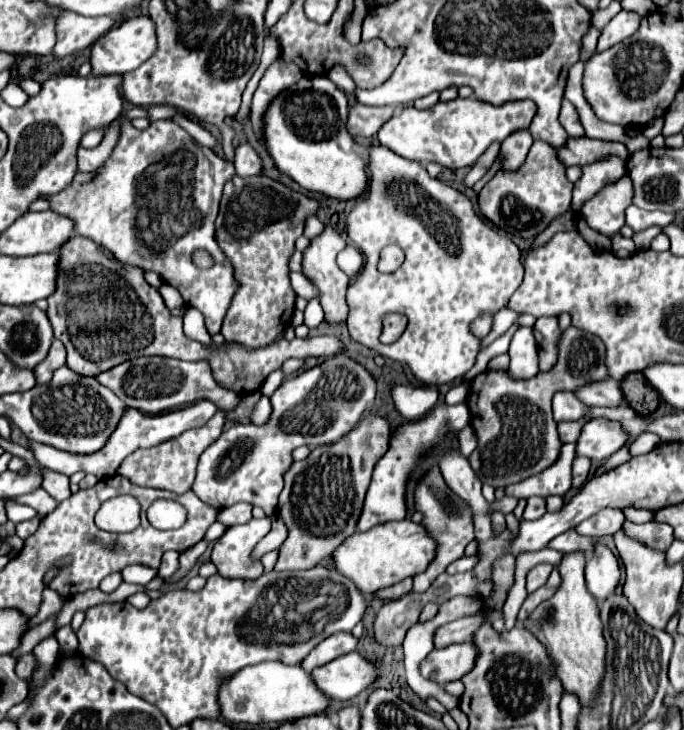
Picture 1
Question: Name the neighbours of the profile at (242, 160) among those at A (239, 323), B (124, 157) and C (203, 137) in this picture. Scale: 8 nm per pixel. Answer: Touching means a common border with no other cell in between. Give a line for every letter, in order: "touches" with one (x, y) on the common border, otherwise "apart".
A: touches (247, 176)
B: touches (233, 167)
C: apart

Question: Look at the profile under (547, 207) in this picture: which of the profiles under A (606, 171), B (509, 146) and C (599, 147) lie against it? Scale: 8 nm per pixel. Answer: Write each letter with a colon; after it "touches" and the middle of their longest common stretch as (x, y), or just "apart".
A: touches (572, 196)
B: touches (522, 163)
C: touches (560, 159)

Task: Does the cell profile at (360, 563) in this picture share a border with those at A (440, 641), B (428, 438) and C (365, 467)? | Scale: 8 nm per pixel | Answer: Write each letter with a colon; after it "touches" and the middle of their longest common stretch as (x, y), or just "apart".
A: apart
B: touches (379, 524)
C: touches (342, 542)

